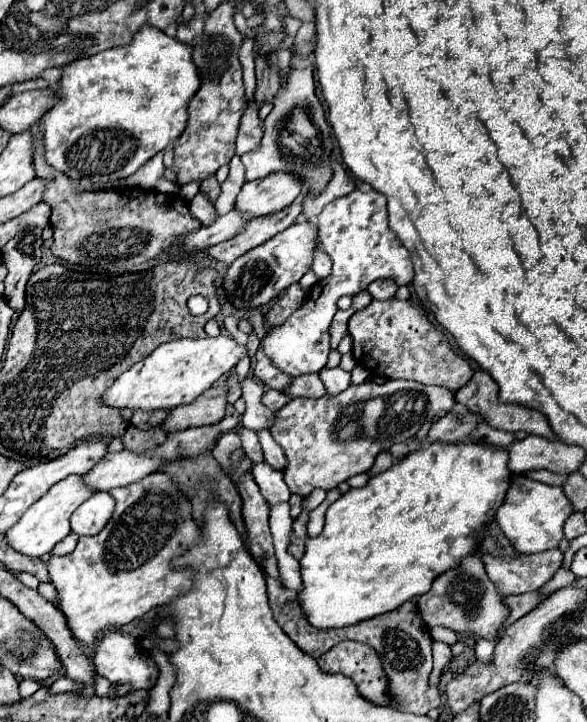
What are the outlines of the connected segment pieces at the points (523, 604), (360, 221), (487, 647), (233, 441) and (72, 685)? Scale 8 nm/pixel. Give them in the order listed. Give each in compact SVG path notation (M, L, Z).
M537 589L537 591L529 591L529 593L525 593L525 595L521 593L521 595L507 597L505 603L507 603L509 609L511 609L511 617L505 621L503 629L509 627L511 623L515 623L519 617L527 615L529 611L533 611L533 609L535 609L543 599L547 599L547 595L541 595L541 589Z
M359 189L345 197L335 199L321 211L319 247L331 257L333 271L329 277L317 281L311 287L309 301L303 303L283 325L271 329L263 339L263 353L271 363L287 373L299 377L307 373L319 373L329 355L329 317L337 311L337 299L343 295L357 295L377 279L393 279L399 287L409 285L413 279L413 263L409 251L397 241L395 233L387 227L387 199L379 191L363 193Z
M475 637L475 657L477 657L477 661L489 663L491 657L493 657L493 649L495 649L493 641L485 641L481 637Z
M229 431L229 433L223 433L217 441L217 445L213 447L213 455L215 459L221 463L221 467L231 473L231 453L235 449L241 447L241 439L237 435L237 431Z
M61 677L61 679L57 679L51 687L49 687L53 693L63 693L63 691L79 691L79 683L75 683L73 679L69 679L69 677Z

